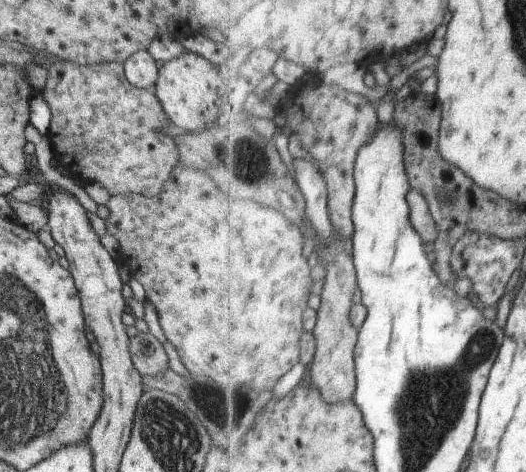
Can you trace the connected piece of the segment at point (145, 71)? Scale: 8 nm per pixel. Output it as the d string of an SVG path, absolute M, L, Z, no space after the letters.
M148 48L137 50L121 63L125 79L133 87L145 89L154 85L158 69L152 56Z

